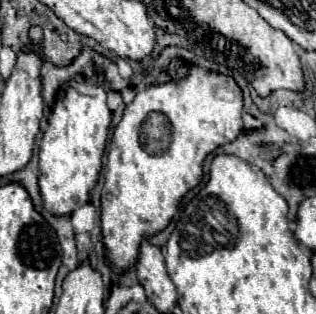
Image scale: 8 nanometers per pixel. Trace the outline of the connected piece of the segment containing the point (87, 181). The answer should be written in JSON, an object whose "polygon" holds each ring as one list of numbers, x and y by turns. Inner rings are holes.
{"polygon":[[96,73,84,81,72,79,64,99,48,117,48,129,40,141,40,193,44,205,54,215,70,215,88,201,90,189,98,181,102,169,102,155,108,141,112,113,106,105,104,73]]}

